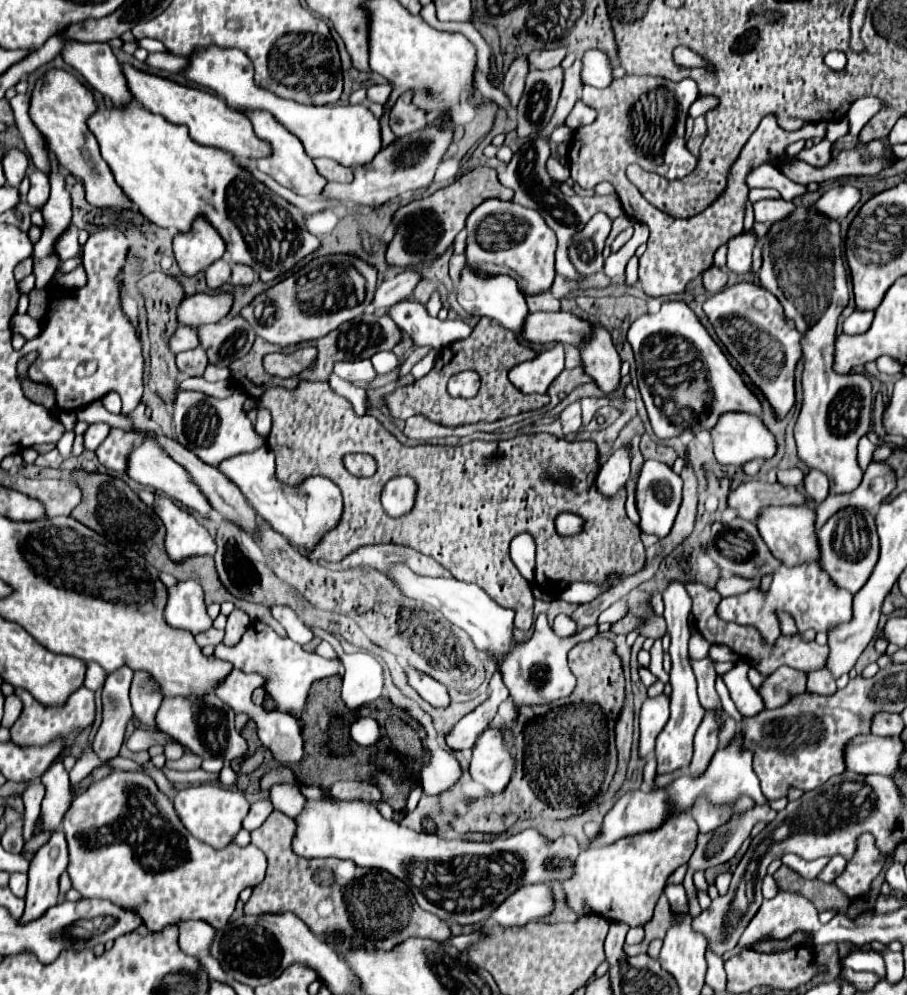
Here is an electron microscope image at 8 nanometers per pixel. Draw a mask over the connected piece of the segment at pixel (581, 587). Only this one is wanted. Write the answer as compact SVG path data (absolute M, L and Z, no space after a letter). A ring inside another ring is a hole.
M571 583L565 591L563 591L563 599L569 603L587 603L593 601L595 597L599 597L605 589L597 587L597 585L587 585L587 583Z

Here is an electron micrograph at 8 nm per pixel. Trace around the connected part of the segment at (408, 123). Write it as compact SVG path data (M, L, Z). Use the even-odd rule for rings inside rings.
M411 93L403 95L403 99L397 101L397 105L391 109L389 125L397 137L405 137L421 129L425 123L425 113L411 103Z

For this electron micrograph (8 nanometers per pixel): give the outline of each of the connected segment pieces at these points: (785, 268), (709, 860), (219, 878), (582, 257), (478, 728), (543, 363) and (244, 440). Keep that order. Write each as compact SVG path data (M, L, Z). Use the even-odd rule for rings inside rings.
M797 209L791 217L771 227L769 241L771 257L765 257L759 281L781 301L785 315L793 319L803 333L803 405L795 425L799 459L807 469L819 469L827 475L831 493L847 493L853 491L863 477L863 469L857 463L857 441L867 435L871 427L873 395L865 375L837 375L831 369L837 319L849 301L839 223L819 217L809 209Z
M757 805L751 813L743 813L741 817L733 817L733 821L729 821L729 823L723 825L723 827L719 827L715 833L707 833L707 835L699 833L697 849L695 849L691 861L689 861L689 869L687 869L687 865L681 865L681 867L673 873L673 877L671 877L671 881L669 881L669 883L685 883L687 897L689 897L689 915L691 915L691 919L693 919L697 913L701 913L699 901L697 901L697 889L695 889L695 885L693 885L693 875L695 875L697 871L705 871L705 869L711 867L711 865L719 865L719 863L729 861L729 859L739 851L741 843L749 837L751 829L753 829L753 825L755 825L757 821L773 821L773 819L775 819L775 811L773 811L769 805ZM683 877L685 877L685 881L683 881Z
M111 771L105 779L93 783L85 793L73 799L71 809L65 813L63 831L69 845L67 873L83 897L109 899L113 905L135 911L149 931L159 931L183 919L203 919L213 925L227 925L239 893L245 887L255 887L263 881L267 859L263 851L253 845L215 851L201 841L195 841L183 829L173 803L157 789L155 781L145 773ZM211 865L213 865L213 905L211 905Z
M597 213L583 231L579 231L569 249L569 257L583 275L603 271L603 247L611 231L611 219L605 213Z
M499 671L491 677L489 689L491 689L489 699L481 703L477 709L473 709L469 715L465 715L447 735L447 745L451 749L471 749L471 745L477 743L481 733L491 725L493 717L497 715L499 705L509 697L507 687L503 685L499 677Z
M555 345L539 353L535 359L515 365L509 371L509 381L521 393L547 393L549 385L561 375L565 369L565 353L563 345Z
M239 387L227 399L207 397L197 391L181 391L177 395L177 409L173 415L177 439L187 449L195 451L197 457L201 457L211 465L219 465L221 461L235 457L239 453L261 449L265 445L265 437L253 429L253 423L243 413L245 399L247 399L247 393Z

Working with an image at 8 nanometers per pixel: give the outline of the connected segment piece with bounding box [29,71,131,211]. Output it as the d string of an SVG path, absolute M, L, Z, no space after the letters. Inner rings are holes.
M49 71L35 87L31 95L29 115L35 127L45 135L49 149L57 155L59 165L77 177L85 187L85 199L93 207L109 207L115 211L129 211L131 199L117 185L109 165L99 153L97 139L87 129L87 119L97 111L93 93L67 71Z

